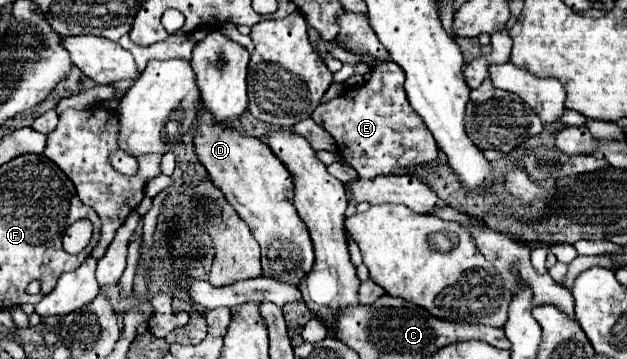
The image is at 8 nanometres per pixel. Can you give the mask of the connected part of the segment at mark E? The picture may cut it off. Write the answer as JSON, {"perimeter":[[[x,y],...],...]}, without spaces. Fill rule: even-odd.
{"perimeter":[[[388,61],[388,63],[374,67],[370,79],[364,85],[352,87],[352,89],[344,91],[340,97],[318,105],[318,109],[312,115],[312,119],[334,137],[334,141],[338,143],[340,155],[346,159],[348,165],[352,165],[358,171],[358,177],[362,177],[362,179],[370,179],[374,175],[390,175],[390,173],[404,175],[408,167],[438,161],[438,145],[436,145],[434,137],[430,135],[430,131],[426,129],[426,125],[422,123],[420,115],[416,111],[412,111],[402,85],[404,85],[402,67]]]}

